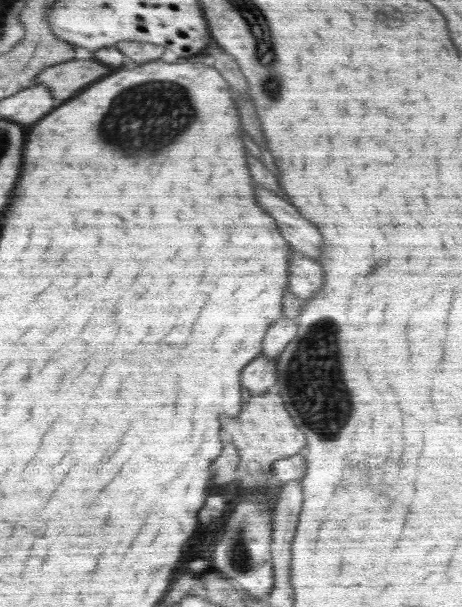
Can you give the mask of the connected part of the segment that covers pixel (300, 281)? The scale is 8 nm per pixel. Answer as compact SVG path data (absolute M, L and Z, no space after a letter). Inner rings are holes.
M296 254L296 256L292 256L288 280L290 280L289 292L292 292L298 298L310 300L312 294L316 294L316 290L322 288L324 272L322 272L322 266L318 262Z

